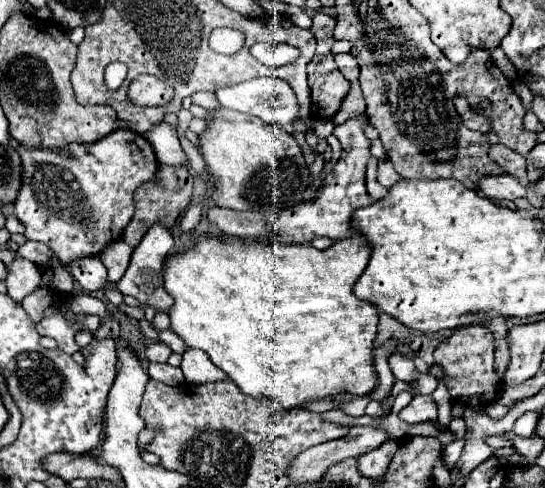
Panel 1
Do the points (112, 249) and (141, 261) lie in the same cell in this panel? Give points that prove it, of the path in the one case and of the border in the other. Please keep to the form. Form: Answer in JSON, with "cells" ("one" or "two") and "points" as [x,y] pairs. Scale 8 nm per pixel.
{"cells":"two","points":[[108,281],[117,282],[118,280],[121,280],[121,277],[123,277],[123,275],[125,274],[126,268],[129,266],[134,248]]}

